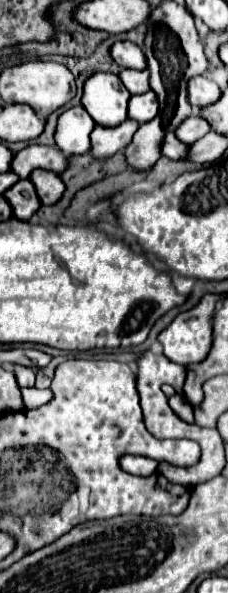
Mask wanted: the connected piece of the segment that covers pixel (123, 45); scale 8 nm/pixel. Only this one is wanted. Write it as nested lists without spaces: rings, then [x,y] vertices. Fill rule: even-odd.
[[[117,41],[117,43],[113,43],[113,47],[111,47],[111,59],[121,69],[125,69],[125,67],[129,67],[129,69],[143,69],[147,65],[145,59],[143,59],[143,51],[137,45],[129,43],[129,41]]]

